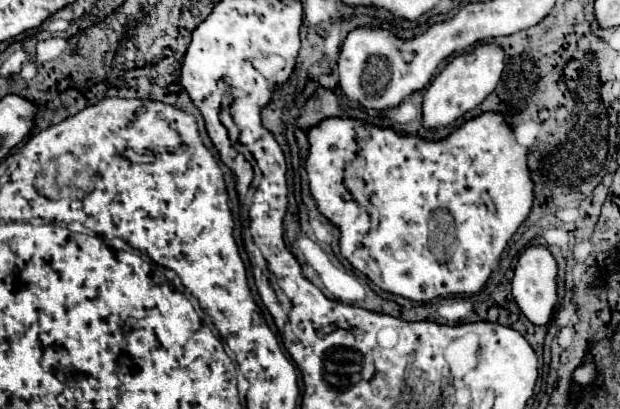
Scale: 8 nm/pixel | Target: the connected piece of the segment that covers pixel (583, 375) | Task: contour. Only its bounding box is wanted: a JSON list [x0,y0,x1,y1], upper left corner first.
[574,355,596,387]

